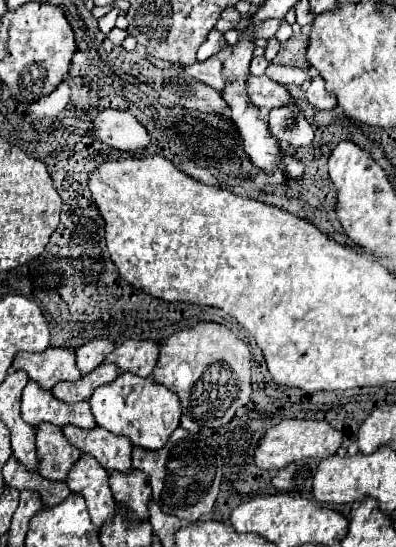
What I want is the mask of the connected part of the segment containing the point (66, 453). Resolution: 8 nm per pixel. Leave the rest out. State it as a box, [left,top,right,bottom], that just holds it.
[37,426,81,482]

